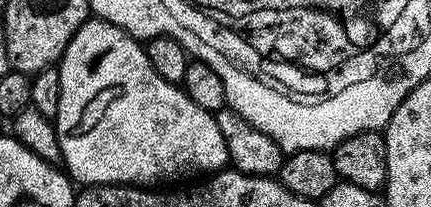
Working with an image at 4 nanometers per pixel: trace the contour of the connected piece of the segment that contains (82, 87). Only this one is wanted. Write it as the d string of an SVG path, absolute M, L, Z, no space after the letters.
M91 17L87 19L86 24L79 29L72 37L72 41L68 41L68 49L64 54L60 62L57 64L58 72L60 73L60 109L58 110L58 118L56 120L56 126L58 128L58 140L60 141L60 149L62 150L62 163L65 170L68 172L71 180L78 185L158 185L161 179L182 179L185 175L194 175L190 177L206 177L215 171L223 170L229 164L230 158L228 157L228 145L224 145L224 137L220 133L220 125L216 125L214 115L209 111L200 109L200 105L196 105L196 101L192 101L192 97L188 97L185 90L179 84L169 83L164 81L164 77L160 77L160 73L156 73L156 69L152 69L152 61L148 61L146 56L145 46L139 40L134 39L128 33L124 33L116 25L112 25L108 21L97 17Z

